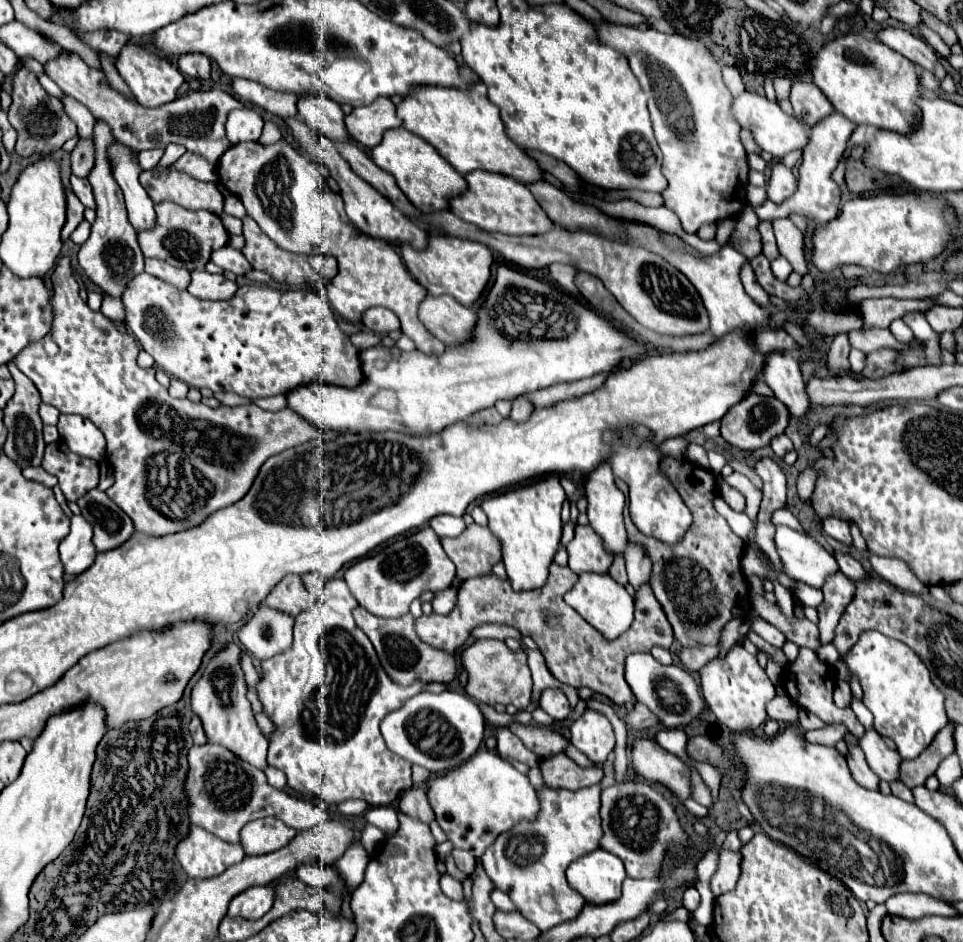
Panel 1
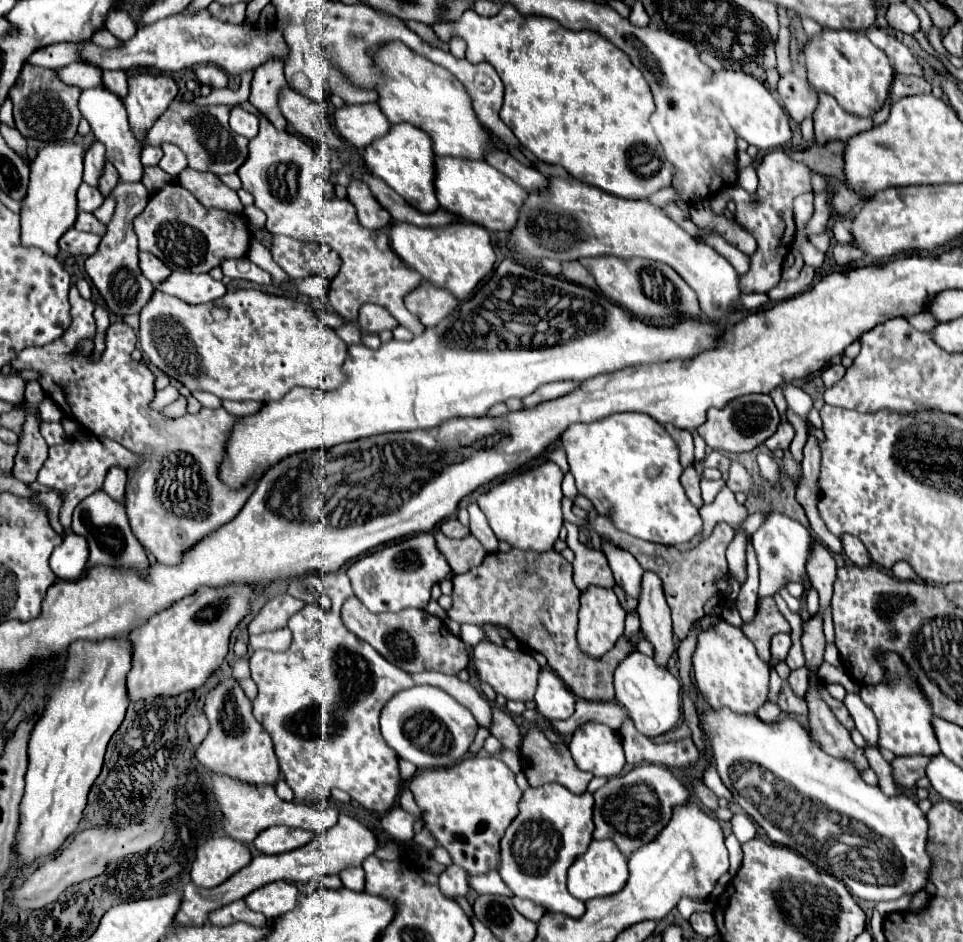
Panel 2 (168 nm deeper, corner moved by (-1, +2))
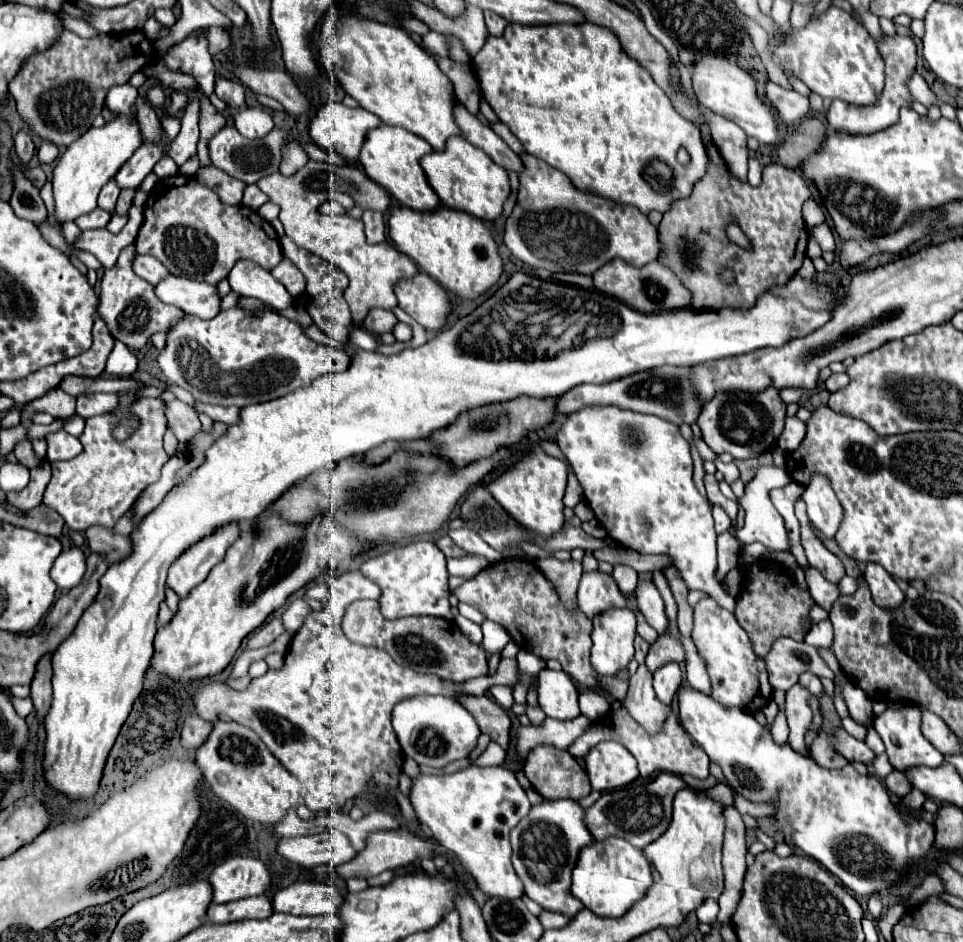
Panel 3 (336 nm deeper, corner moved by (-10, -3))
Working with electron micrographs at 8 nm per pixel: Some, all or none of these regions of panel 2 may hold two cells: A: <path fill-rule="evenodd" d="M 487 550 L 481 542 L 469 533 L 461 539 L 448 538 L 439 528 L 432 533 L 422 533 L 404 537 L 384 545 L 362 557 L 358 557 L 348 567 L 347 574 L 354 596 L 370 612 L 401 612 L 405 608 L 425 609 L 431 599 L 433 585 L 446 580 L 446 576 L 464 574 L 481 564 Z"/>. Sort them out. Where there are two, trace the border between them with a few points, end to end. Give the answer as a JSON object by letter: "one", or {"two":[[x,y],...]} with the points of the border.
{"A":{"two":[[432,533],[433,542],[437,550],[452,572]]}}

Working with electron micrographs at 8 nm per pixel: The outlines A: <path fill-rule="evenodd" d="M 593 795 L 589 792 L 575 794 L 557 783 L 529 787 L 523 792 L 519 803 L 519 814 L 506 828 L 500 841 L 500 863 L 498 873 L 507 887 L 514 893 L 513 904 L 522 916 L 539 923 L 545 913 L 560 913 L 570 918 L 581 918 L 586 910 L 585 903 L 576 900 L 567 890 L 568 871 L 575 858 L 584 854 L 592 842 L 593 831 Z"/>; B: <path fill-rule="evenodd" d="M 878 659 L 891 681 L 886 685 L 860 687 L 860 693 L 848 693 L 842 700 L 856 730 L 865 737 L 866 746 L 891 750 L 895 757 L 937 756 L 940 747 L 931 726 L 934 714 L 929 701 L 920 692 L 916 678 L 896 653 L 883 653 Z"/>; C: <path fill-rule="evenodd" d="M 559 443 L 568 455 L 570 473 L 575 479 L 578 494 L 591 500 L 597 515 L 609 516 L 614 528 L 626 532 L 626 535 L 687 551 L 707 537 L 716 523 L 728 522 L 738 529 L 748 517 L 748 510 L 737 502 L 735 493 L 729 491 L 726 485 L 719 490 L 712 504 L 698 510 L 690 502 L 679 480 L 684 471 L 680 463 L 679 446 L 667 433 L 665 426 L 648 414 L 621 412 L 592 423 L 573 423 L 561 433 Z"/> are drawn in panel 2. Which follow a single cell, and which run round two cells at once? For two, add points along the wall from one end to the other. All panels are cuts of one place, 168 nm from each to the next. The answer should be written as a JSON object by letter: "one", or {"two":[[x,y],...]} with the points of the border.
{"A":{"two":[[514,896],[517,895],[531,899],[546,912]]},"B":{"two":[[860,693],[860,698],[876,719],[878,732],[876,744],[878,746]]},"C":{"two":[[699,510],[700,517],[703,520],[701,532],[680,547]]}}

